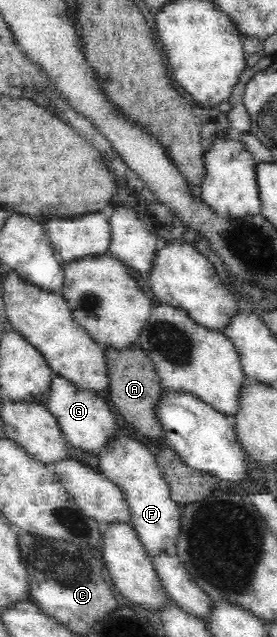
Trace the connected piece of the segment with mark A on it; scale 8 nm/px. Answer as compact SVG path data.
M134 342L125 348L118 349L110 346L103 349L103 356L107 367L108 402L116 407L124 419L134 425L140 433L148 437L160 437L162 428L156 418L154 407L159 400L163 388L157 376L153 361L150 356Z

